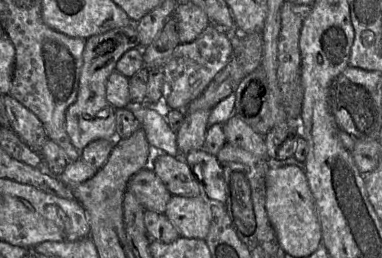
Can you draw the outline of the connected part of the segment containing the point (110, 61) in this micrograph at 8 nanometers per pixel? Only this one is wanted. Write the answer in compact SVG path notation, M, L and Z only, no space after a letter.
M136 23L93 35L86 40L77 98L65 113L66 132L73 146L79 151L82 151L91 142L99 139L112 141L117 139L116 109L106 98L106 83L110 74L115 70L118 60L123 54L133 48L139 48Z

